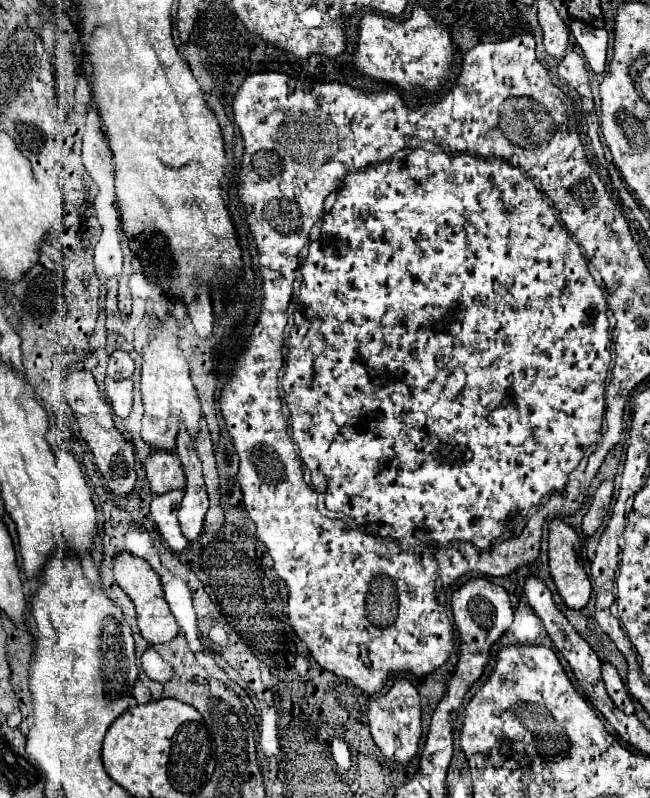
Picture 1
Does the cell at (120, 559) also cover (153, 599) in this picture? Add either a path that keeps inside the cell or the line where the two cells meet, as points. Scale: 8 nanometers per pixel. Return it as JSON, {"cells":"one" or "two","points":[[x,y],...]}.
{"cells":"one","points":[[138,580]]}

